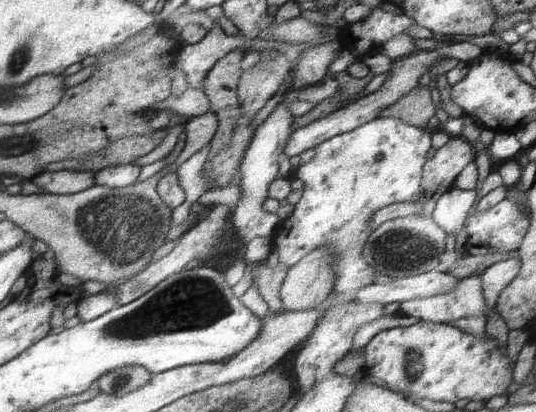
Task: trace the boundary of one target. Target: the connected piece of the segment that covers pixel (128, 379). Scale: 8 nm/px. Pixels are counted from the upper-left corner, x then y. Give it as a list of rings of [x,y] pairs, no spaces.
[[[129,365],[129,367],[119,367],[111,373],[107,373],[97,387],[101,389],[101,393],[105,395],[127,395],[143,385],[147,385],[155,375],[151,371],[147,371],[143,365]]]

